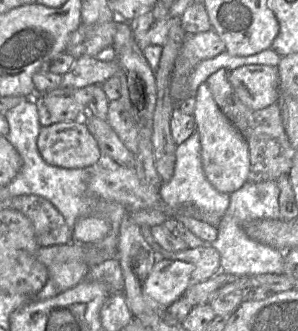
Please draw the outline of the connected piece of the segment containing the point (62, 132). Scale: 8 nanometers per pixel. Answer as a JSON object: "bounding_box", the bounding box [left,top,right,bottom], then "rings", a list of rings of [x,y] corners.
{"bounding_box":[37,119,102,169],"rings":[[[82,119],[42,126],[37,148],[46,163],[67,169],[93,167],[102,160],[98,143]]]}

